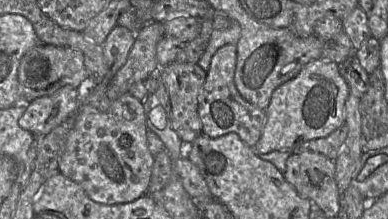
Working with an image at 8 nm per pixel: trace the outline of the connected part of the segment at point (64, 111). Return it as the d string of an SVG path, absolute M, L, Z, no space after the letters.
M65 86L51 95L42 96L26 104L19 126L36 136L44 136L62 124L81 107L78 89Z

